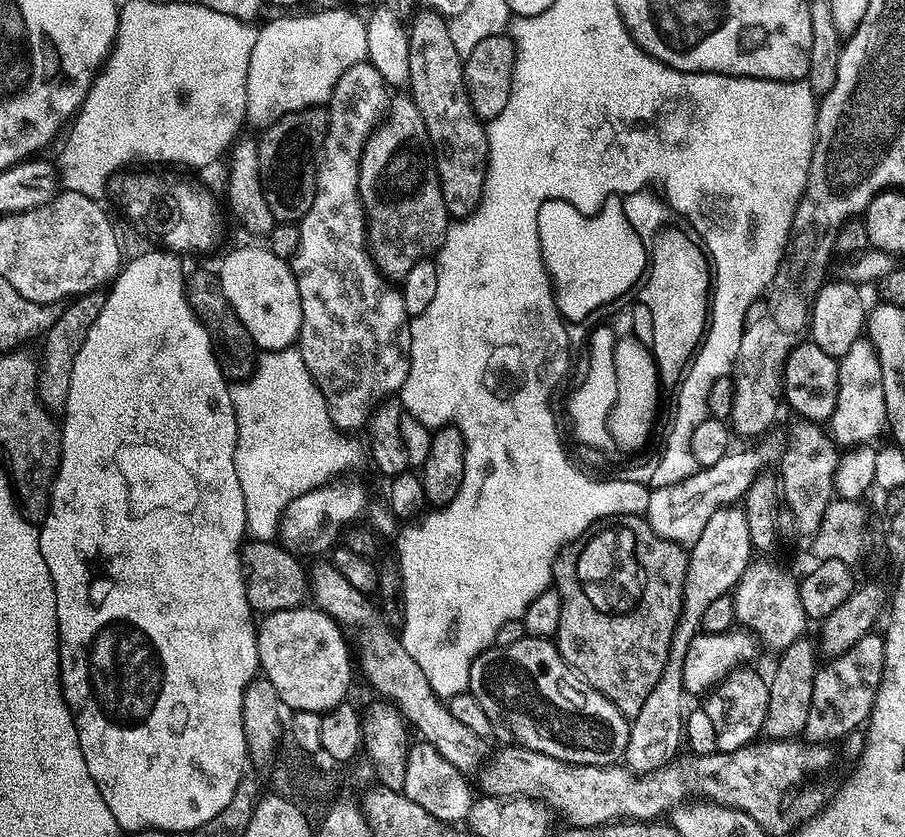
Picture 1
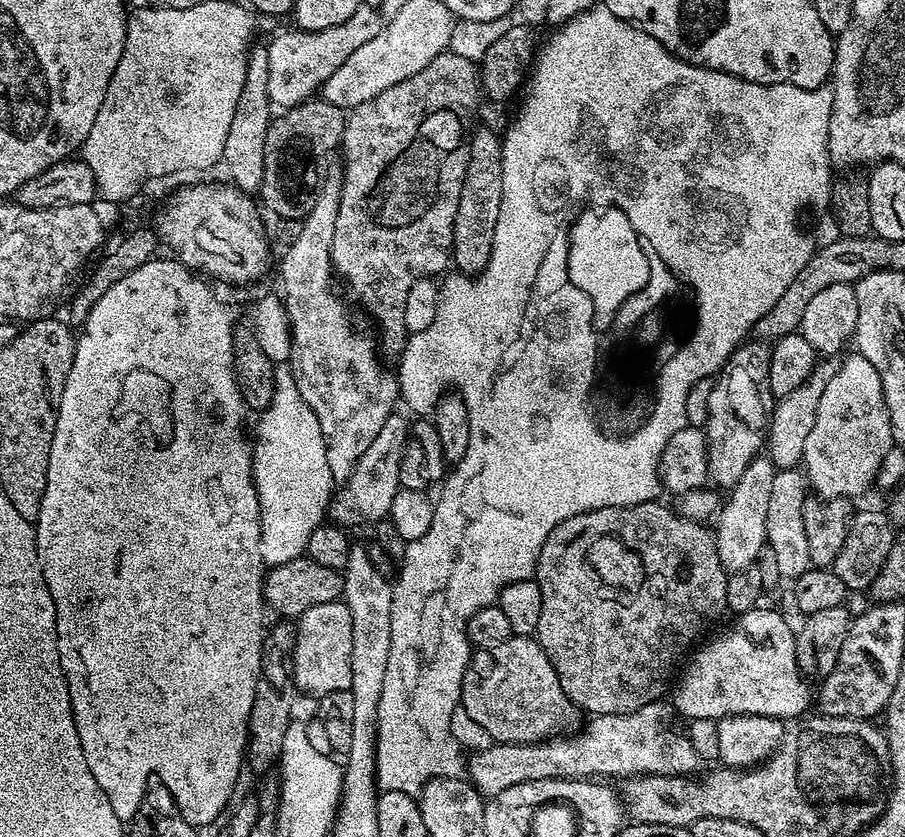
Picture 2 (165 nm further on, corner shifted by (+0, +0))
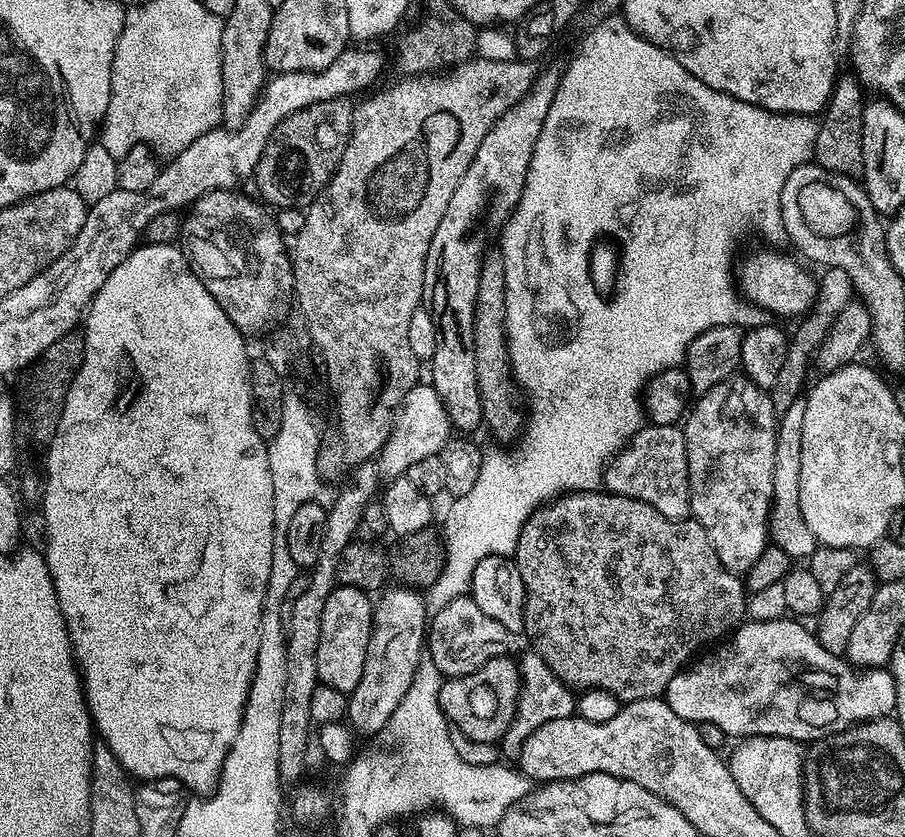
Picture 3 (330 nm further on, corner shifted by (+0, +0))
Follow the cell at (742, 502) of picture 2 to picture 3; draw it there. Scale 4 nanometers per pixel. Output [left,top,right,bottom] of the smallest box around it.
[770,268,854,417]

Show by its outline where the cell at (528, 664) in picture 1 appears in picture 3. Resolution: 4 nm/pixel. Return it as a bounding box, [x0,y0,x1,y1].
[440,655,520,744]

